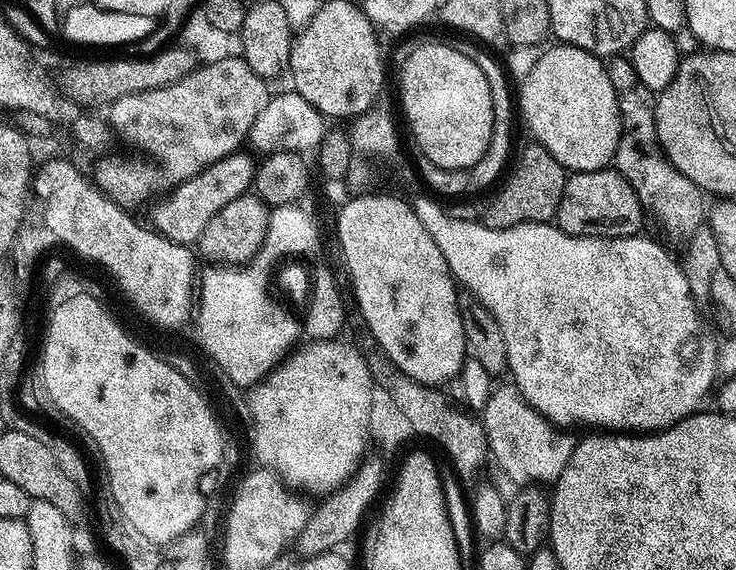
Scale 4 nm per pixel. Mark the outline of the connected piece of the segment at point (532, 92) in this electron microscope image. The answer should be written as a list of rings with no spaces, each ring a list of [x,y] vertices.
[[[553,43],[553,48],[545,47],[540,57],[532,64],[532,69],[528,72],[528,77],[524,80],[520,92],[518,88],[518,112],[524,115],[524,124],[532,131],[531,139],[542,145],[546,150],[550,150],[550,154],[554,154],[554,158],[558,158],[558,162],[569,173],[574,172],[593,172],[599,168],[609,167],[616,159],[616,151],[618,150],[618,142],[620,141],[620,111],[618,110],[618,98],[614,94],[614,86],[610,86],[610,78],[608,77],[608,69],[605,61],[601,57],[590,54],[581,48],[575,48],[569,44]]]

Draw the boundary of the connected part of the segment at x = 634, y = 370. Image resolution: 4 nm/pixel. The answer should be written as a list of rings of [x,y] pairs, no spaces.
[[[413,199],[411,205],[418,214],[422,226],[426,226],[426,234],[430,234],[430,238],[434,238],[434,246],[438,246],[438,250],[442,250],[442,258],[446,258],[448,268],[452,271],[452,279],[463,289],[474,293],[478,302],[482,302],[482,306],[486,306],[486,310],[490,310],[494,314],[494,318],[498,318],[498,326],[502,326],[502,338],[506,338],[511,383],[521,392],[521,396],[530,406],[536,408],[553,425],[593,424],[591,427],[596,430],[625,430],[630,434],[647,434],[661,432],[663,428],[674,426],[705,407],[704,399],[707,396],[709,399],[710,393],[717,383],[718,340],[713,329],[711,328],[711,332],[704,325],[704,320],[700,317],[699,310],[696,309],[698,300],[694,295],[693,281],[678,260],[676,264],[675,258],[672,257],[675,255],[659,239],[651,240],[650,237],[644,236],[645,234],[571,236],[552,222],[492,228],[487,222],[480,221],[479,224],[476,220],[463,220],[460,216],[451,216],[450,213],[443,212],[438,205],[431,204],[428,200]]]

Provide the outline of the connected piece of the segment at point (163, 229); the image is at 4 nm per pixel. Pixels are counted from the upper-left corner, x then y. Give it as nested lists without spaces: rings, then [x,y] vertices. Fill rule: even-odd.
[[[236,152],[231,156],[224,156],[221,160],[214,161],[208,167],[203,168],[199,174],[183,180],[175,188],[167,193],[165,200],[156,204],[152,212],[151,223],[155,231],[167,240],[173,240],[179,244],[195,245],[199,241],[210,220],[224,206],[229,205],[240,195],[247,193],[253,187],[256,178],[257,161],[251,160],[248,156],[242,156]],[[156,223],[156,224],[155,224]]]

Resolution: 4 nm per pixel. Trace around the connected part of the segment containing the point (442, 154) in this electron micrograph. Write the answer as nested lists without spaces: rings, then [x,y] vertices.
[[[424,44],[421,48],[416,48],[404,60],[404,65],[400,68],[400,104],[404,107],[404,116],[408,119],[408,128],[412,131],[412,136],[416,139],[416,144],[423,156],[430,158],[440,167],[472,169],[475,164],[486,154],[486,146],[490,146],[490,134],[494,126],[494,110],[492,109],[492,99],[490,98],[490,86],[486,82],[486,74],[478,70],[476,63],[466,54],[460,52],[459,47],[451,48],[448,44]]]

